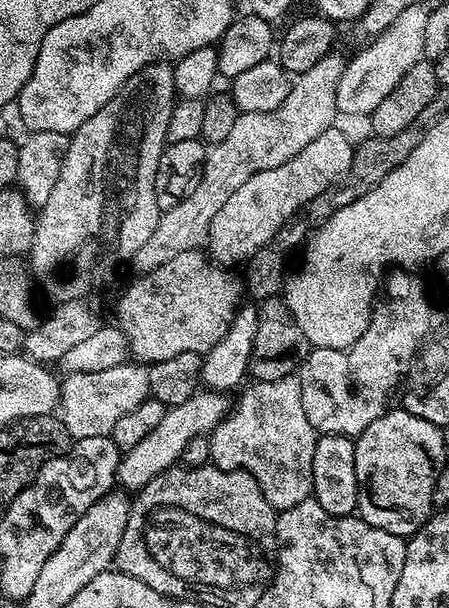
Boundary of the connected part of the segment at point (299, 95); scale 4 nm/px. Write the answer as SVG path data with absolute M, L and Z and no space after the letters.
M330 53L318 60L314 68L293 81L286 100L282 100L282 104L278 104L274 112L239 113L226 140L209 149L198 188L194 188L194 192L186 196L182 204L161 213L154 232L150 232L150 240L146 240L146 244L142 244L142 248L138 248L138 252L132 257L131 269L136 269L137 275L149 274L154 272L154 268L162 268L162 264L170 264L170 260L174 260L174 256L179 256L182 252L203 247L210 224L214 216L218 216L218 208L222 208L222 204L226 204L230 195L242 188L242 184L246 184L250 176L278 168L278 164L286 164L286 160L298 156L298 152L302 152L302 148L306 148L310 140L318 140L322 132L333 129L335 122L332 121L338 118L338 80L342 80L345 65L345 55Z

